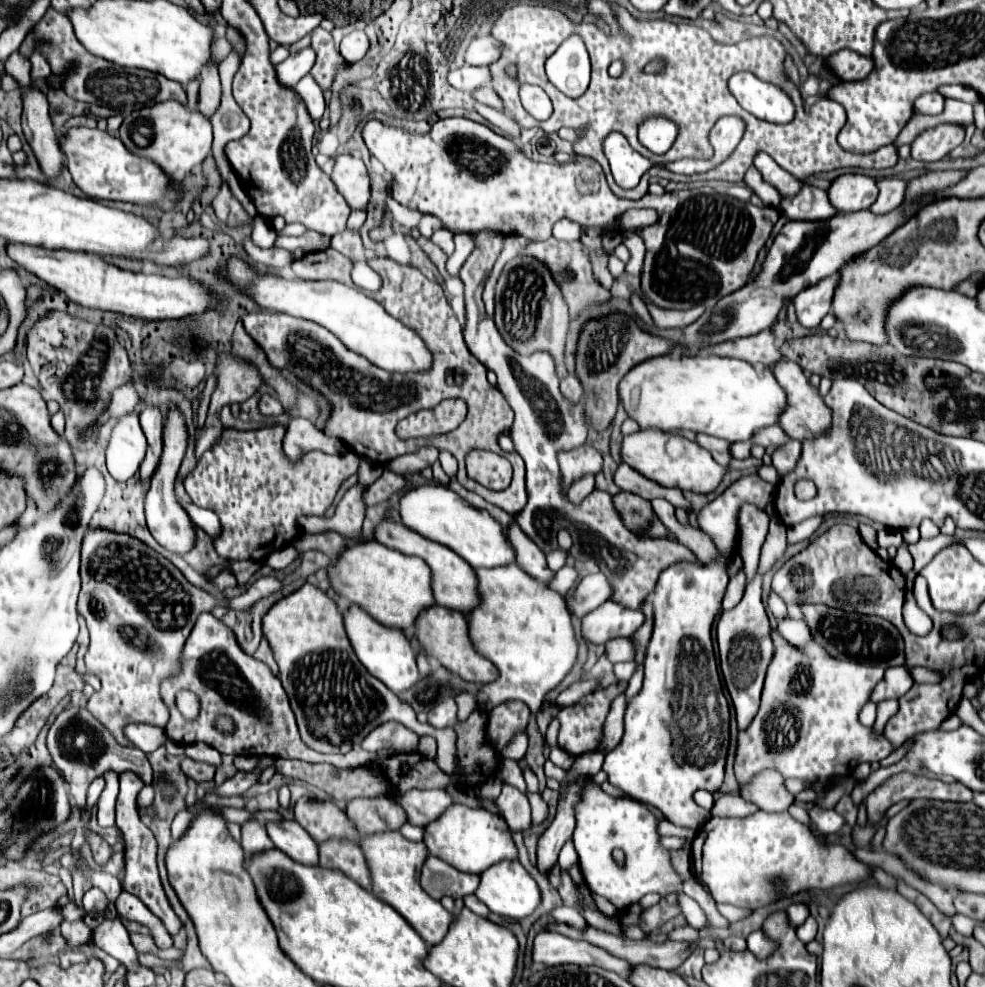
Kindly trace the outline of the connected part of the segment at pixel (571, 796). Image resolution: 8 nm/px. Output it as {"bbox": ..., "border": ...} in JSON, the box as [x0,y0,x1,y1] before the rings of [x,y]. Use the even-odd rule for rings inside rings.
{"bbox":[536,785,578,875],"border":[[[572,785],[558,803],[558,813],[548,829],[540,835],[536,847],[536,867],[540,873],[550,875],[558,863],[558,853],[562,845],[572,839],[574,831],[574,801],[578,797],[578,785]]]}

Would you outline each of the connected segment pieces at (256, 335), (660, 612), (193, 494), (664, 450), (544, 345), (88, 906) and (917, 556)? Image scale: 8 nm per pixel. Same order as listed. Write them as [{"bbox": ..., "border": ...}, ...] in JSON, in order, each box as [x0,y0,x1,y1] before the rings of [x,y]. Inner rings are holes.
[{"bbox":[244,257,526,515],"border":[[[376,257],[370,261],[370,267],[382,277],[380,291],[370,293],[370,297],[378,299],[392,317],[396,317],[408,329],[416,331],[422,337],[428,351],[432,353],[432,367],[426,373],[388,373],[384,369],[378,369],[366,357],[360,357],[352,353],[350,349],[346,349],[328,329],[318,327],[312,321],[292,317],[292,315],[266,313],[266,311],[250,313],[244,317],[246,333],[266,353],[268,363],[272,367],[280,371],[290,369],[302,383],[310,385],[316,393],[320,393],[330,403],[332,411],[330,411],[328,421],[322,427],[326,435],[338,437],[350,449],[352,449],[352,443],[354,445],[360,443],[358,449],[364,447],[364,449],[376,451],[380,457],[378,461],[396,459],[424,445],[434,445],[440,451],[446,449],[458,459],[460,477],[466,477],[466,469],[468,469],[470,479],[458,479],[462,487],[478,493],[482,499],[504,509],[506,513],[518,515],[522,507],[526,505],[524,461],[516,453],[502,451],[496,443],[496,437],[512,427],[514,411],[510,409],[500,389],[488,383],[486,367],[466,349],[462,327],[456,321],[454,311],[448,305],[440,283],[436,279],[428,279],[416,267],[400,265],[392,259]],[[448,397],[462,397],[468,403],[468,415],[458,429],[436,435],[436,437],[426,437],[426,439],[402,441],[396,437],[394,427],[398,421],[402,421],[404,417],[420,409],[434,407],[442,399],[448,399]],[[474,449],[494,451],[494,453],[484,453],[482,459],[468,461],[464,465],[466,455]]]},{"bbox":[602,563,730,829],"border":[[[678,563],[662,573],[662,581],[658,581],[654,595],[650,597],[654,623],[644,657],[644,685],[626,709],[626,729],[620,745],[614,751],[606,753],[602,767],[608,773],[608,781],[620,787],[626,795],[660,809],[670,823],[692,829],[698,829],[710,819],[710,813],[698,807],[692,795],[696,789],[714,793],[722,785],[724,761],[728,753],[730,709],[722,693],[710,639],[714,617],[722,609],[726,585],[728,575],[722,563]]]},{"bbox":[184,425,360,561],"border":[[[270,425],[252,431],[238,431],[234,427],[226,427],[214,447],[202,455],[196,469],[184,481],[192,503],[204,509],[212,509],[220,517],[222,535],[214,539],[214,547],[222,559],[264,561],[264,557],[278,547],[276,539],[298,537],[298,517],[322,517],[322,513],[332,505],[344,479],[358,472],[360,457],[353,450],[337,455],[310,451],[300,457],[300,461],[290,461],[282,449],[284,433],[286,429],[282,425]]]},{"bbox":[620,431,726,493],"border":[[[636,431],[622,439],[620,447],[622,463],[630,465],[634,471],[646,475],[650,481],[656,481],[662,487],[678,487],[682,491],[692,493],[710,493],[718,487],[722,481],[722,475],[726,469],[718,465],[706,449],[702,449],[698,443],[688,441],[682,435],[676,433],[662,433],[662,431]]]},{"bbox":[496,255,568,377],"border":[[[518,255],[508,261],[496,283],[496,327],[502,339],[520,355],[546,351],[556,363],[556,375],[566,377],[564,339],[568,331],[568,305],[558,283],[542,261],[530,255]]]},{"bbox":[82,887,112,917],"border":[[[98,887],[88,889],[88,891],[84,893],[82,905],[84,905],[84,909],[86,909],[88,913],[100,913],[100,915],[104,915],[104,917],[110,917],[110,913],[112,913],[110,901],[106,899],[106,895],[104,895]]]},{"bbox":[904,533,954,573],"border":[[[940,533],[940,535],[934,537],[934,539],[920,539],[920,541],[914,543],[914,545],[904,543],[904,547],[910,551],[910,555],[912,555],[914,560],[913,570],[918,573],[940,549],[948,547],[950,543],[954,543],[954,539]]]}]

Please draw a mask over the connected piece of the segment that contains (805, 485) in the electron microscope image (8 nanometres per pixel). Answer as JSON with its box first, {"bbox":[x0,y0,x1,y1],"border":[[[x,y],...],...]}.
{"bbox":[794,481,816,501],"border":[[[798,481],[794,491],[798,493],[798,499],[806,501],[806,499],[812,499],[816,495],[816,485],[812,481]]]}

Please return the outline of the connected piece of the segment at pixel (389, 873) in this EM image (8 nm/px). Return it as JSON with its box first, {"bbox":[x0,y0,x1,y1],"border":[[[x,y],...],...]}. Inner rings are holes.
{"bbox":[360,831,452,947],"border":[[[384,831],[362,837],[360,849],[366,855],[366,863],[370,867],[372,893],[384,903],[392,905],[412,925],[412,929],[426,941],[428,947],[438,945],[446,937],[448,925],[452,921],[452,913],[448,913],[438,901],[430,899],[418,885],[418,873],[428,857],[426,845],[404,839],[400,831]]]}

